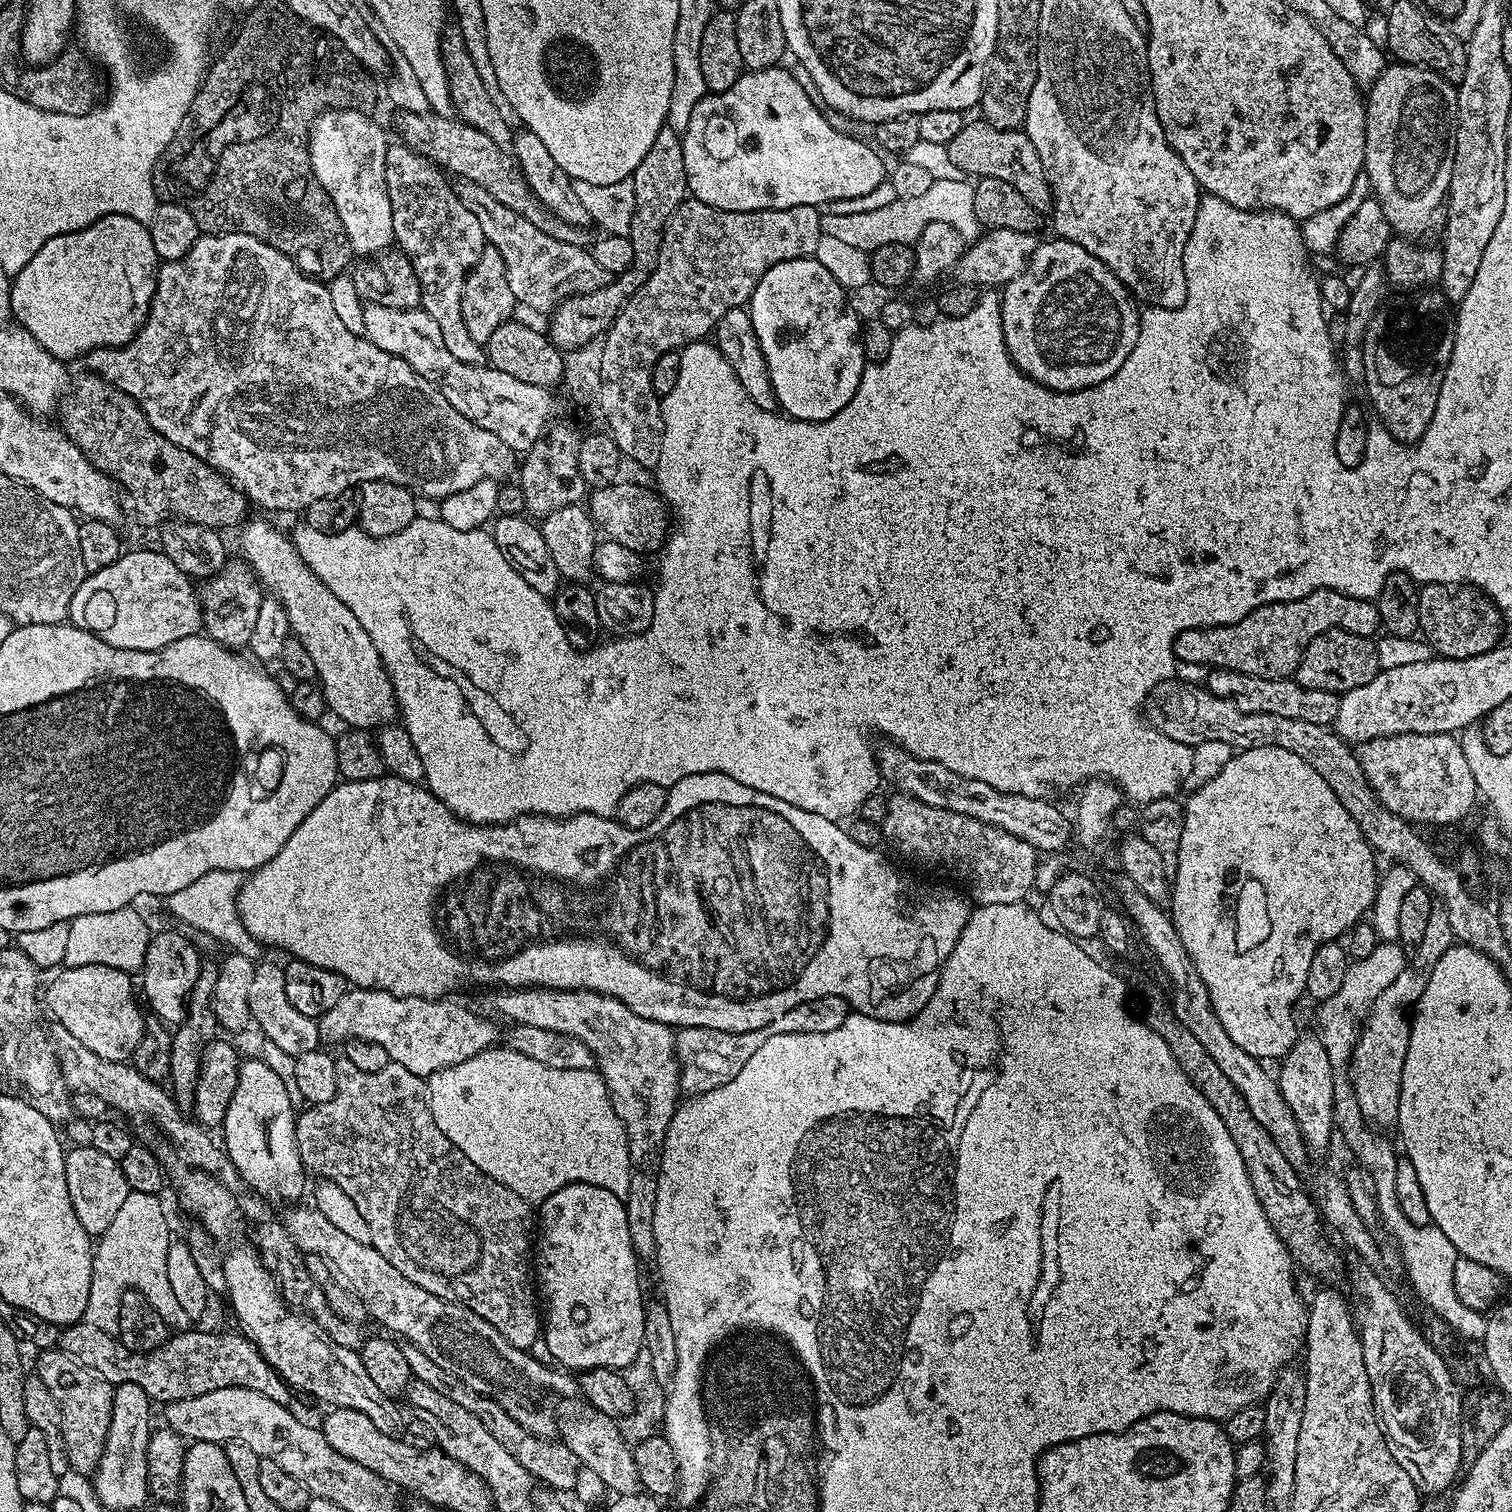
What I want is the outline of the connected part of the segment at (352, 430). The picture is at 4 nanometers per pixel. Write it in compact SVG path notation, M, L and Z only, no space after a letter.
M241 232L201 234L193 242L192 249L182 259L166 260L161 263L160 271L156 273L156 289L154 290L152 305L149 306L148 316L139 332L137 332L136 337L129 344L124 344L120 348L92 349L86 356L86 361L88 360L87 371L93 376L101 376L103 380L114 385L118 390L124 391L145 412L146 418L149 419L150 424L154 426L154 430L158 434L162 434L170 442L174 442L174 446L178 446L182 450L190 450L190 454L194 454L202 463L209 464L215 472L220 473L221 476L228 477L233 485L243 492L255 507L257 504L258 507L265 508L268 512L303 513L310 506L310 502L318 502L318 498L330 498L334 494L342 494L349 490L359 489L360 485L371 480L388 480L390 483L401 484L401 486L408 488L409 491L420 498L426 492L432 492L432 488L428 488L428 484L440 484L440 492L444 492L444 488L448 488L448 495L452 494L452 488L456 488L456 484L448 484L448 480L452 480L452 468L444 468L444 464L456 464L456 460L452 460L452 440L456 440L456 444L460 444L460 440L472 440L472 428L468 428L468 423L471 419L466 418L466 414L458 414L458 410L454 410L454 406L450 406L450 402L446 402L444 395L436 391L435 386L425 376L419 376L405 360L398 358L394 354L386 354L386 350L378 350L374 346L374 342L370 342L363 335L351 332L348 329L348 320L345 317L340 317L340 312L336 309L336 304L332 301L332 296L328 293L327 286L319 284L319 282L324 283L297 267L295 262L286 254L282 254L258 238L250 237L249 234L242 234Z

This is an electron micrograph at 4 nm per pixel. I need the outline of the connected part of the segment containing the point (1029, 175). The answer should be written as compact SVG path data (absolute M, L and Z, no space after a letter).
M977 118L976 121L965 123L962 130L947 144L950 159L966 170L969 177L1002 178L1010 182L1042 214L1051 213L1052 186L1048 175L1044 172L1042 158L1038 158L1038 150L1034 150L1034 142L1030 142L1028 133L1012 126L997 126Z

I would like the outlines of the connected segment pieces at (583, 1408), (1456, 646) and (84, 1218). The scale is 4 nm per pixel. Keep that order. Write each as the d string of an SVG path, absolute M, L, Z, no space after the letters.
M572 1398L567 1401L564 1408L564 1417L559 1417L559 1439L578 1457L581 1465L602 1478L607 1491L612 1494L630 1495L640 1488L638 1466L636 1465L636 1453L624 1441L620 1433L620 1424L611 1416L598 1411L595 1406L583 1398Z
M1425 584L1420 588L1418 598L1420 632L1426 637L1428 644L1438 649L1441 657L1466 659L1490 651L1501 643L1500 616L1502 617L1502 612L1496 607L1494 601L1483 594L1476 594L1472 604L1462 605L1457 610L1456 616L1444 620L1444 592L1446 588L1443 584Z
M91 1146L69 1147L64 1153L64 1166L66 1168L66 1190L70 1192L70 1206L74 1208L74 1214L78 1216L82 1230L86 1230L89 1236L98 1238L106 1230L106 1226L114 1222L114 1214L118 1214L119 1207L122 1206L122 1202L126 1200L130 1191L124 1172L120 1169L120 1162L110 1158L110 1154L102 1154L102 1150Z

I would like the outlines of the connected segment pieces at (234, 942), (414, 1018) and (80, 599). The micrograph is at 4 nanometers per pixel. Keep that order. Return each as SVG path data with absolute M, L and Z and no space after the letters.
M214 870L190 882L190 886L182 886L182 890L170 894L166 897L166 904L182 923L189 924L190 927L197 928L200 932L209 932L214 939L221 940L228 950L242 954L256 962L261 959L261 941L249 936L246 926L236 912L236 895L240 892L241 883L241 873Z
M353 987L346 994L342 994L341 1000L322 1018L325 1024L325 1037L339 1042L347 1042L351 1039L374 1042L386 1050L389 1061L394 1064L406 1066L410 1074L418 1074L425 1078L432 1076L438 1070L454 1066L458 1062L464 1062L475 1056L487 1053L488 1048L496 1039L501 1039L502 1032L496 1029L496 1024L487 1015L479 1016L472 1008L464 1004L455 1004L452 998L429 998L426 996L399 996L390 994L386 990L377 988Z
M161 550L155 552L128 552L125 551L110 566L106 566L102 570L85 575L82 586L78 586L78 590L74 590L74 599L70 602L70 610L68 611L68 620L75 624L77 628L94 633L99 640L104 640L110 646L121 648L122 650L146 650L153 652L159 648L170 646L170 642L178 642L178 638L190 638L197 635L202 628L202 604L198 599L197 593L192 593L193 581L178 568L167 557L166 553Z

